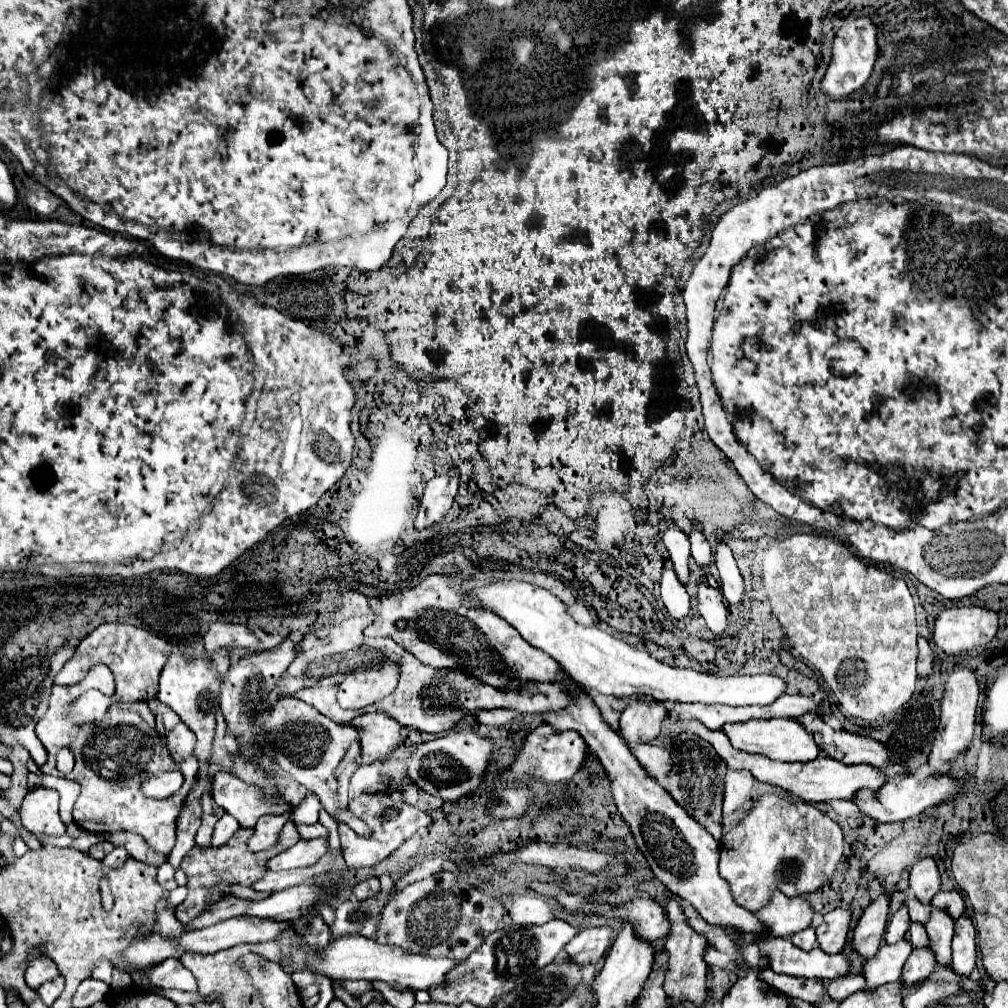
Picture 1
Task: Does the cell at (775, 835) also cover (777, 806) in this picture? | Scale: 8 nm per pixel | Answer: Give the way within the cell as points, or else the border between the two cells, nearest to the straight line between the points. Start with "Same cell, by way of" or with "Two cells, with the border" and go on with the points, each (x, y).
Same cell, by way of (773, 821)

